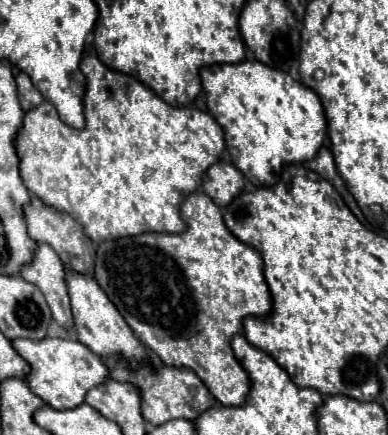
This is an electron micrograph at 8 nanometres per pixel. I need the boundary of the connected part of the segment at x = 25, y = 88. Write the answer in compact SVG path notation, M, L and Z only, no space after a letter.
M18 73L16 83L18 83L18 97L20 97L20 105L22 105L22 109L24 109L24 111L30 111L30 109L38 107L38 105L44 101L42 93L32 85L32 81L30 81L30 77L28 77L26 73Z

